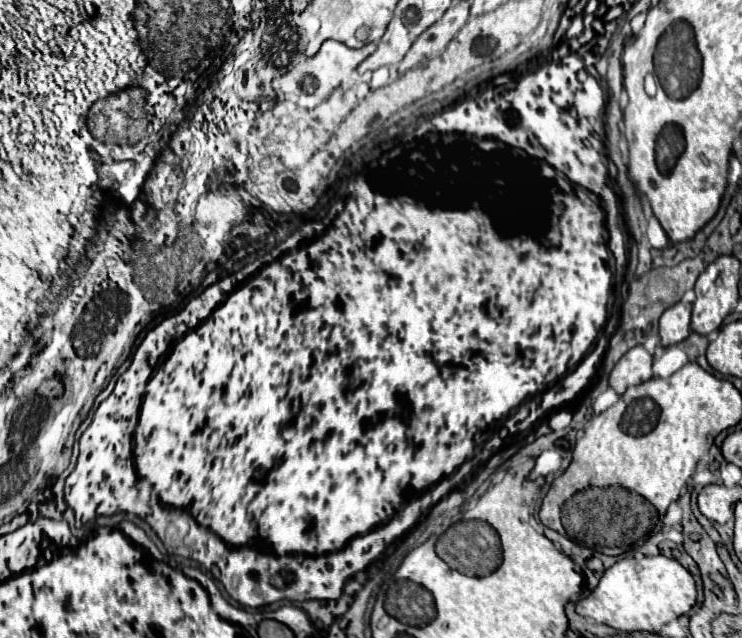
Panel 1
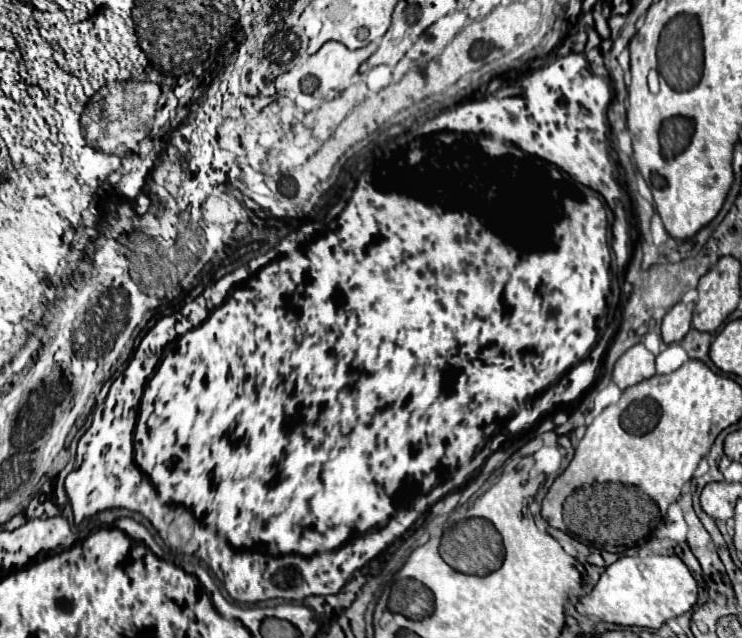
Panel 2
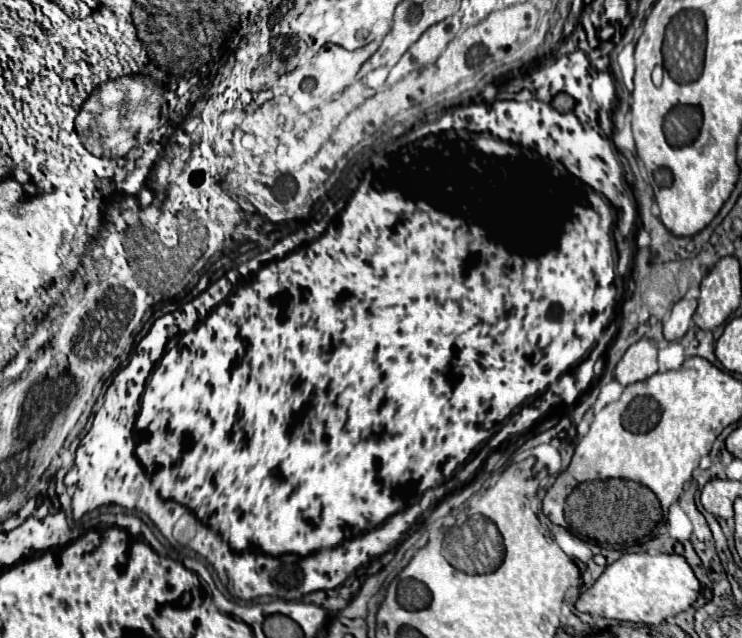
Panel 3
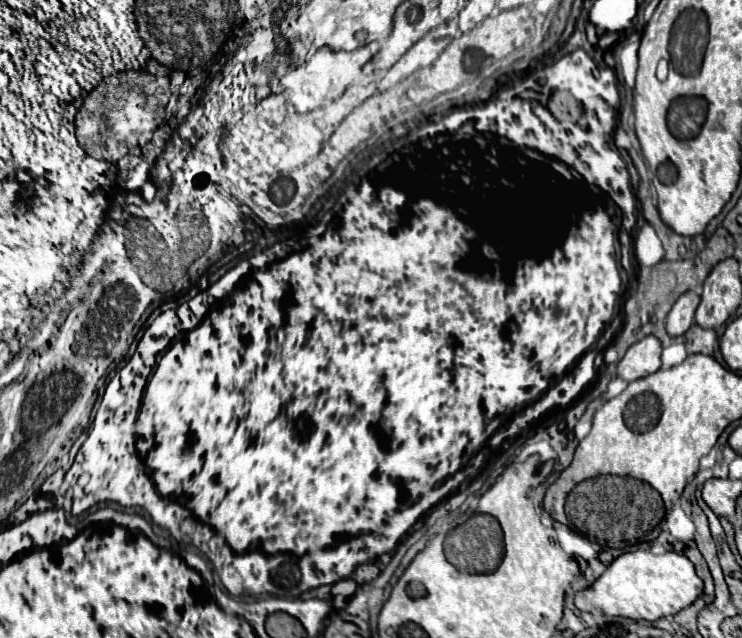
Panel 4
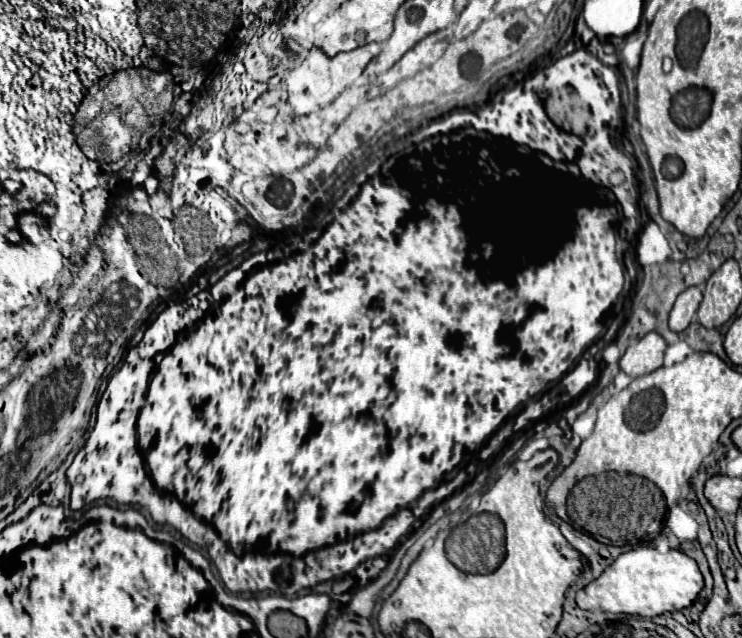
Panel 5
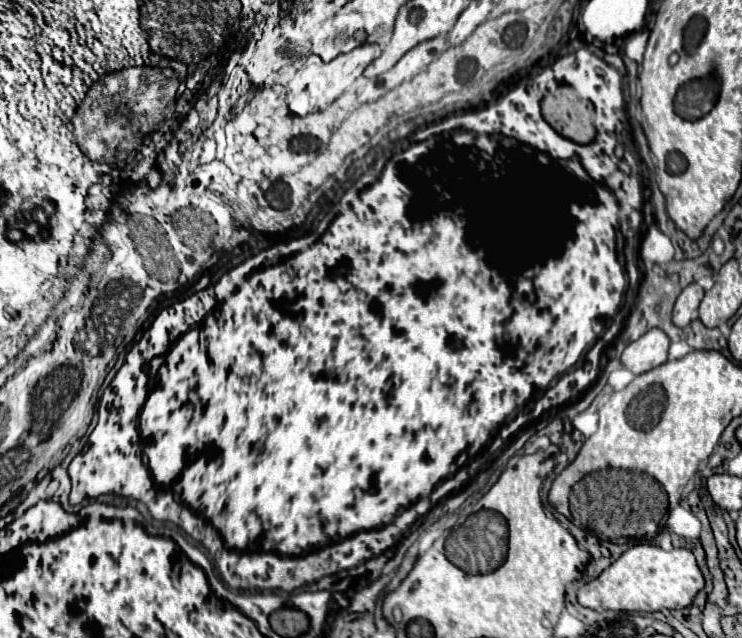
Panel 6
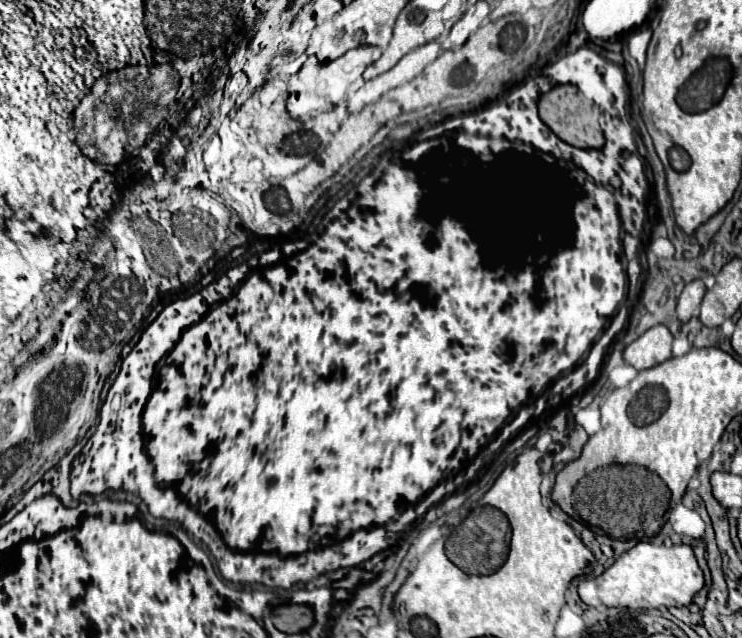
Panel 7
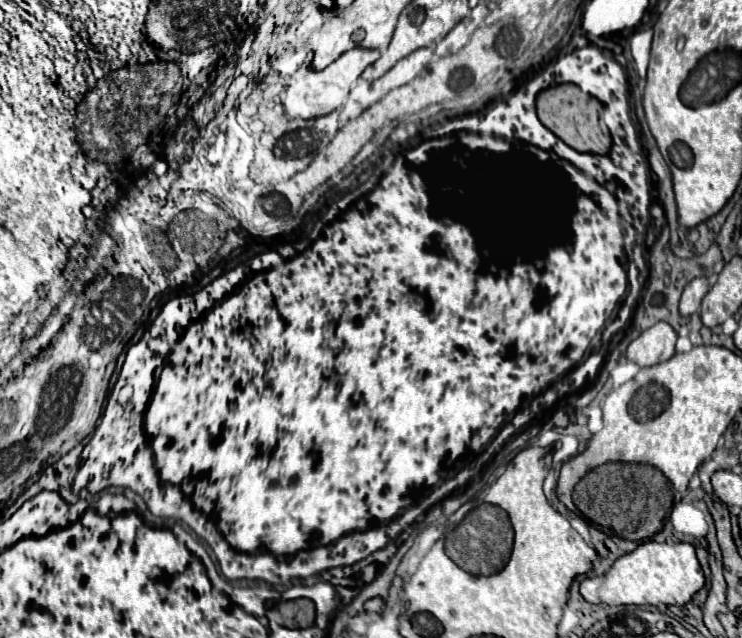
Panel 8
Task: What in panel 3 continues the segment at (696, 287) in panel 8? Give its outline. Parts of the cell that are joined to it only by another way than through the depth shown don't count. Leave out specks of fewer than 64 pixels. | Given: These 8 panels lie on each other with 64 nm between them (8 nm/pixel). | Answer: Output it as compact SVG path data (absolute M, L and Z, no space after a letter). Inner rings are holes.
M686 300L676 302L670 316L664 320L664 338L670 340L670 342L680 340L690 328L694 310L696 310L696 300L692 300L692 302L686 302Z

